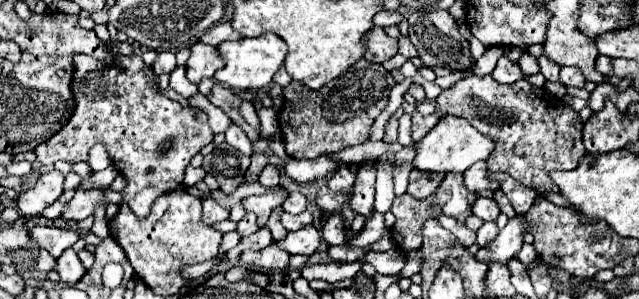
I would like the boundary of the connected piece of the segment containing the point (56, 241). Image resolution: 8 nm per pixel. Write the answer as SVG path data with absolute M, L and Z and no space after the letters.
M35 226L29 230L29 238L45 248L53 258L59 258L67 248L71 248L79 240L77 230L63 230L63 228L47 228Z

